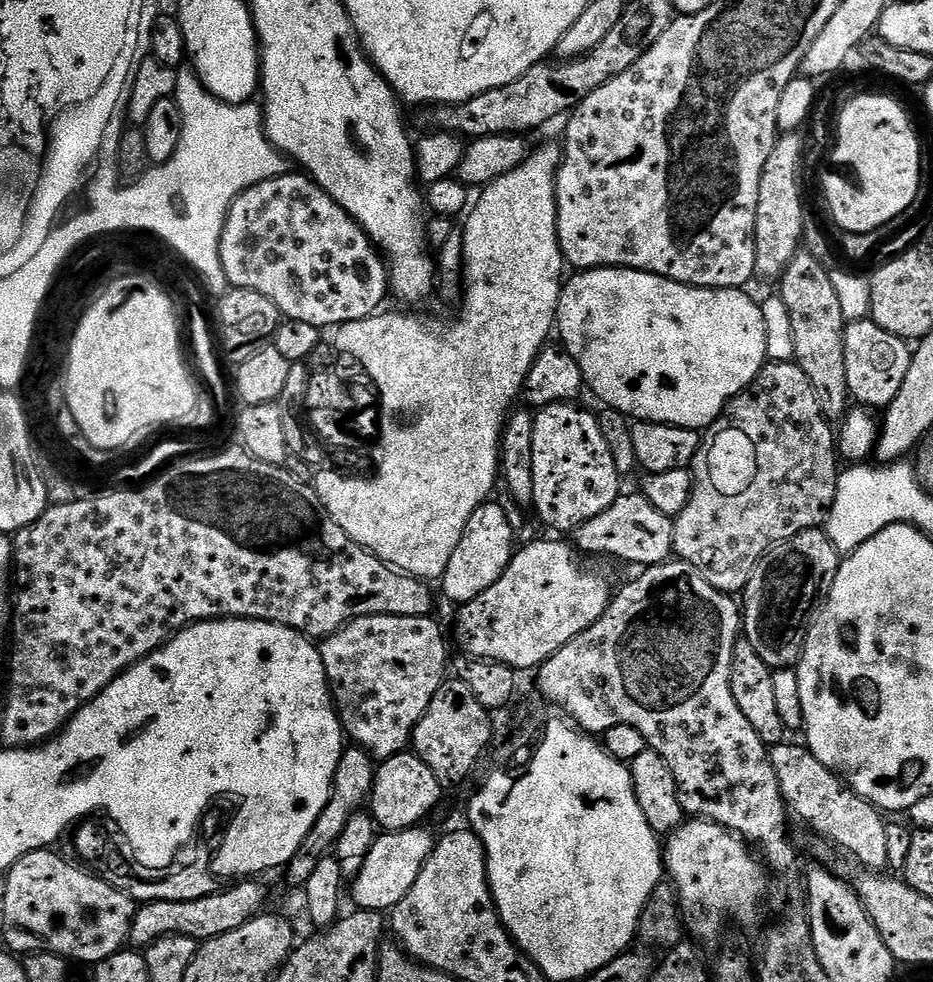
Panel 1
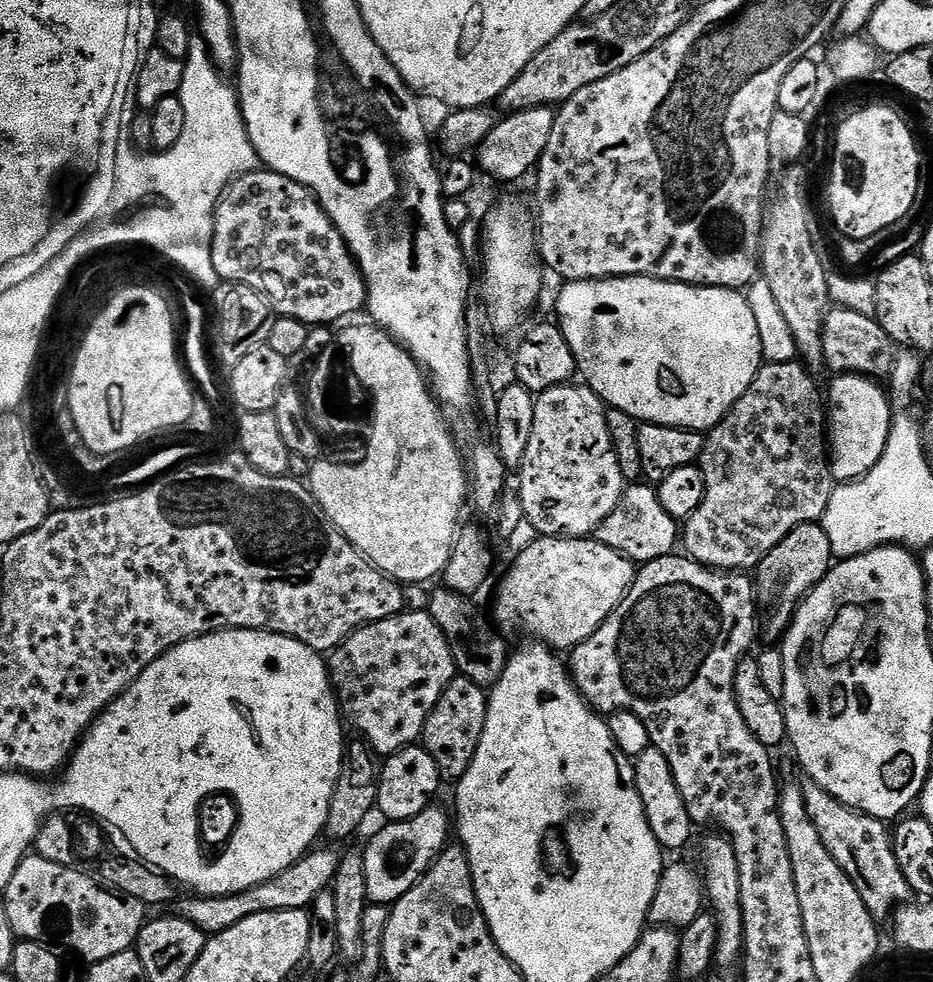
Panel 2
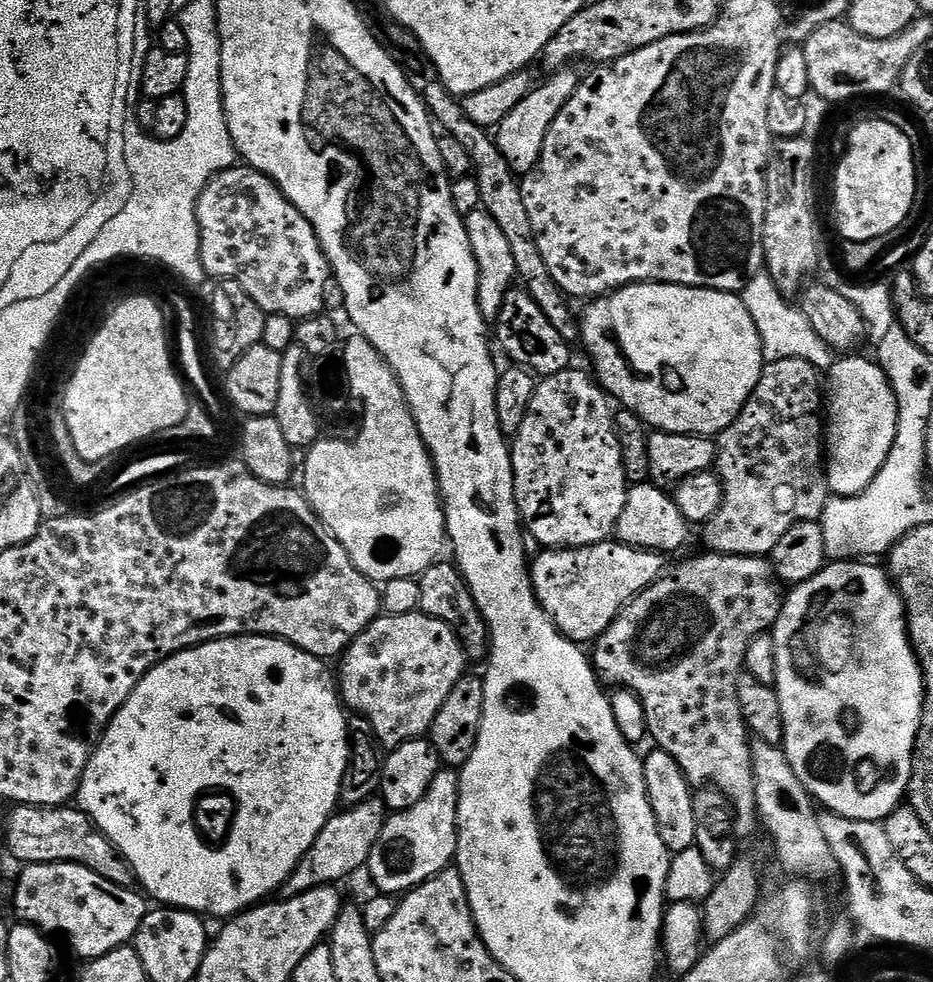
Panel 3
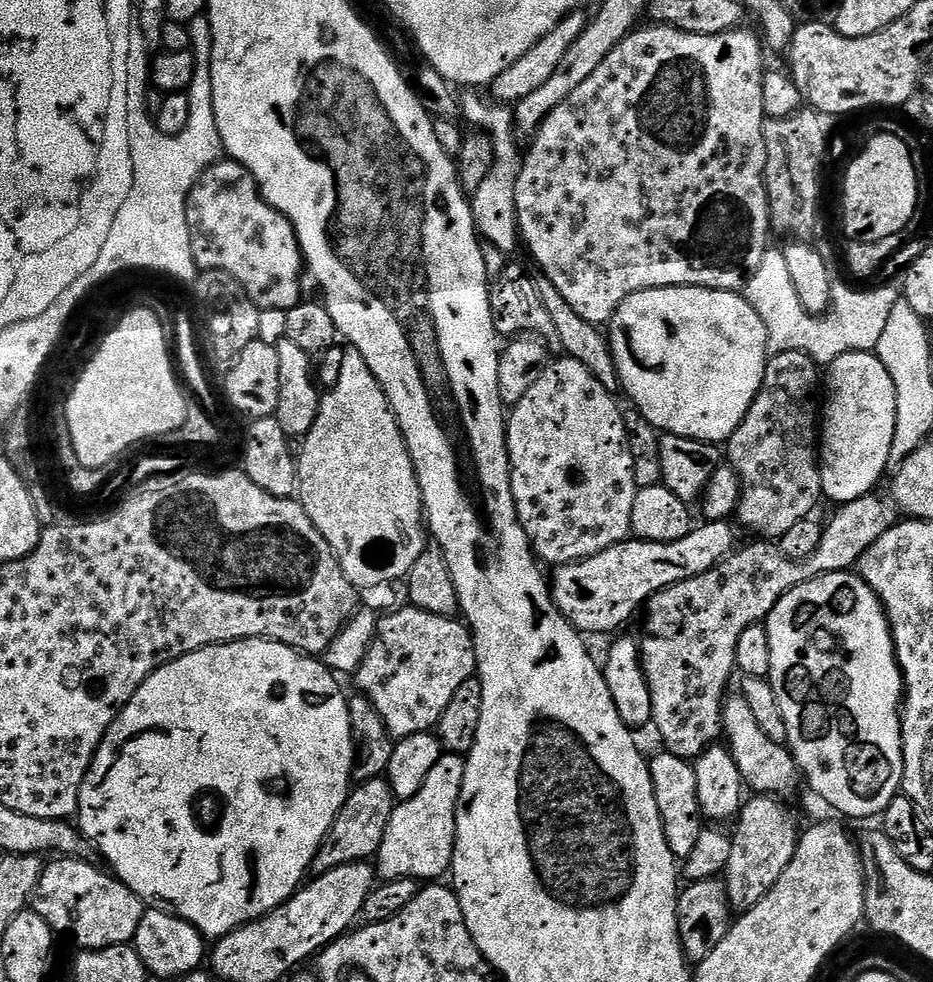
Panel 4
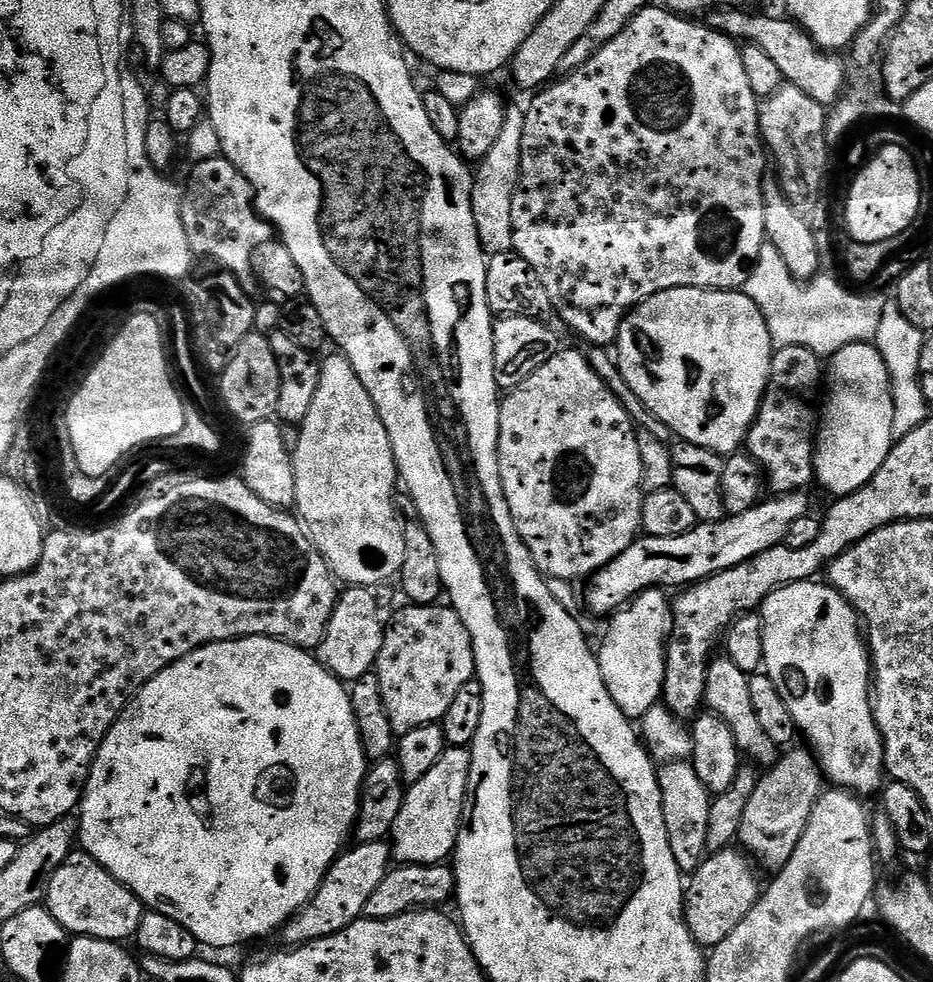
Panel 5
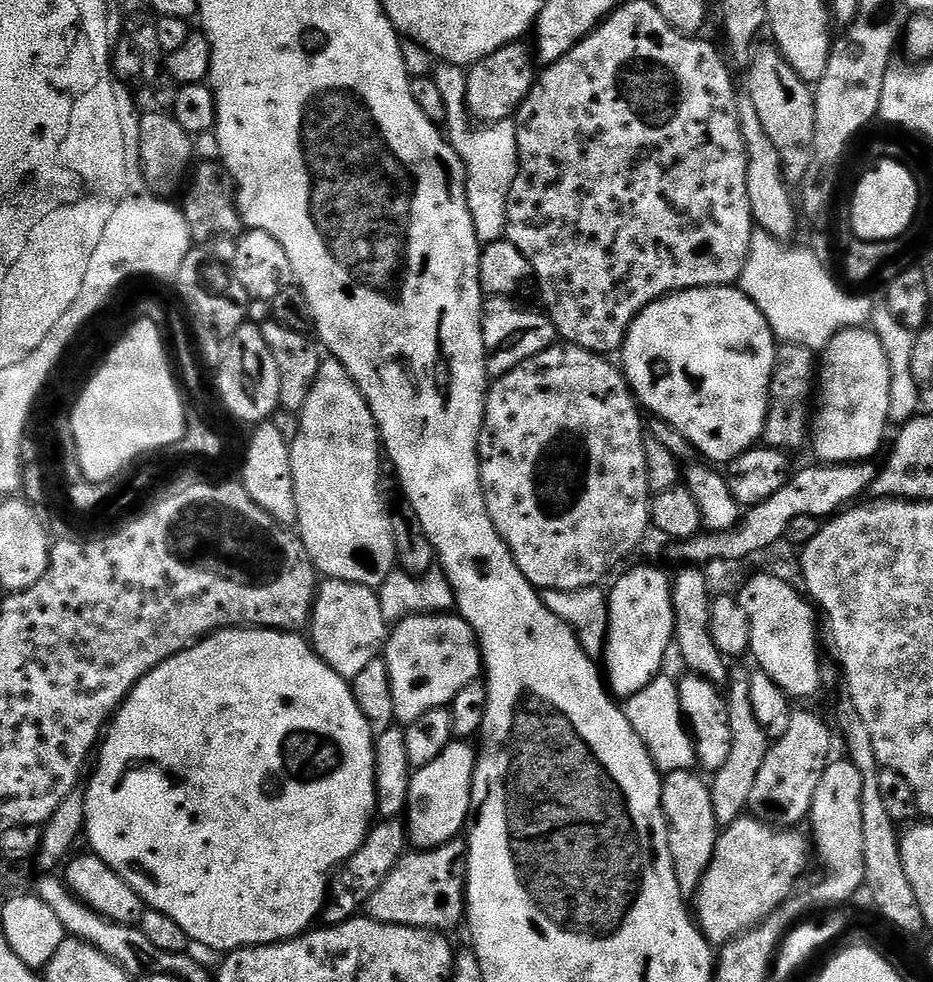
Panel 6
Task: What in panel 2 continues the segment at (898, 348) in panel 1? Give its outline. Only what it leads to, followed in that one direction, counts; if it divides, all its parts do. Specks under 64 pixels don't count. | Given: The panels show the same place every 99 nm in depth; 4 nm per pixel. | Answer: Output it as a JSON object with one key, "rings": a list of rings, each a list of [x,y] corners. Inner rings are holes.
{"rings":[[[832,306],[824,323],[822,334],[824,362],[832,374],[859,374],[873,378],[886,378],[892,373],[897,349],[892,340],[882,330],[882,326],[869,313]]]}

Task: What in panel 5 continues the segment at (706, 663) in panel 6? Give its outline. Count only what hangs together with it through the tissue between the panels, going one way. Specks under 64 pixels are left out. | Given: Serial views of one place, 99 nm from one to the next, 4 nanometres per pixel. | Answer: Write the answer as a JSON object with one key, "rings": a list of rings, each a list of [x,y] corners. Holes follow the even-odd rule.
{"rings":[[[727,654],[717,655],[708,663],[708,673],[706,674],[706,694],[705,703],[711,711],[730,726],[730,734],[734,734],[734,742],[740,747],[741,753],[748,756],[757,765],[771,766],[780,759],[781,749],[772,739],[767,736],[766,730],[762,730],[762,725],[758,723],[758,714],[754,710],[754,701],[750,699],[749,673],[738,670],[734,662]]]}

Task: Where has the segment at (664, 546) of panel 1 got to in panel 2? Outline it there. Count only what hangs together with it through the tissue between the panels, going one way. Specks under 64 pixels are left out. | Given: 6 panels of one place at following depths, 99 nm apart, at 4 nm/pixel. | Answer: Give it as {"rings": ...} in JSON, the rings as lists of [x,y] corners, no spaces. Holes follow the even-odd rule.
{"rings":[[[632,482],[625,487],[618,506],[606,514],[606,522],[602,522],[594,536],[610,546],[610,550],[618,550],[618,554],[643,566],[652,560],[673,555],[675,548],[672,547],[678,544],[678,522],[666,514],[656,488],[651,483]]]}

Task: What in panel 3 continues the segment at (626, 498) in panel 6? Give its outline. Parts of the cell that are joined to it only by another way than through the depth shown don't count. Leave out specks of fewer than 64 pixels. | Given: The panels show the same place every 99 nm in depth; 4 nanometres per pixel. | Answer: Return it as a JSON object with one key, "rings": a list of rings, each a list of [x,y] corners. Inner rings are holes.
{"rings":[[[573,366],[553,376],[543,377],[537,383],[534,398],[530,398],[530,406],[526,410],[526,418],[522,418],[522,426],[516,432],[510,444],[512,454],[512,473],[514,474],[514,490],[516,491],[516,505],[520,511],[520,518],[527,535],[532,536],[545,549],[550,548],[581,548],[605,543],[615,533],[618,518],[622,518],[622,506],[626,506],[628,489],[630,487],[624,467],[622,466],[622,450],[618,446],[616,437],[616,418],[614,404],[607,392],[591,375],[579,372],[579,367]]]}

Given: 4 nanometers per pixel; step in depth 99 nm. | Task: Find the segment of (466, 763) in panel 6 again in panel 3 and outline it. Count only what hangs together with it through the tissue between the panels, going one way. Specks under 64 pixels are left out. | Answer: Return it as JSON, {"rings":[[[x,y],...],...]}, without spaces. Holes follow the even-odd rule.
{"rings":[[[441,770],[434,778],[430,790],[426,790],[426,798],[422,798],[422,802],[410,806],[410,810],[391,813],[385,819],[382,834],[378,834],[378,842],[366,865],[366,872],[372,875],[381,893],[410,892],[455,861],[459,793],[459,775],[452,770]]]}

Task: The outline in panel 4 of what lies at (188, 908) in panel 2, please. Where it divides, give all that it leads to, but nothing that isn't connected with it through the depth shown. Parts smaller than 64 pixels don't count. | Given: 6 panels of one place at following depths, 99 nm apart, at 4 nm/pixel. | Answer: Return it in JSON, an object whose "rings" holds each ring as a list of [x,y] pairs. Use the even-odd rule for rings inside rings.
{"rings":[[[386,778],[379,780],[366,780],[357,783],[348,793],[348,800],[342,806],[334,826],[326,834],[323,844],[320,846],[320,853],[316,856],[315,867],[320,872],[329,872],[338,866],[353,864],[359,860],[368,862],[375,857],[376,851],[382,846],[382,838],[386,838],[386,826],[390,826],[390,818],[394,814],[398,801],[390,782]]]}

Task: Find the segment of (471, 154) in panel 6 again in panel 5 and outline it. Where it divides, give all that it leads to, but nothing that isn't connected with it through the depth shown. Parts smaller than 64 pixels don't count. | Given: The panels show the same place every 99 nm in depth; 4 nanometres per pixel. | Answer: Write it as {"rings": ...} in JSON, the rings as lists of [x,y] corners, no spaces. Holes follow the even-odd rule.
{"rings":[[[514,106],[508,108],[508,117],[502,126],[502,134],[498,142],[494,142],[494,150],[485,160],[479,161],[472,182],[472,209],[474,210],[474,226],[478,226],[480,245],[488,256],[512,251],[514,246],[514,222],[510,219],[510,210],[514,207],[514,190],[520,177],[522,162],[522,126],[524,112]]]}

